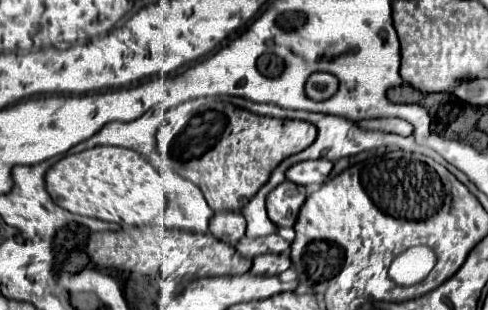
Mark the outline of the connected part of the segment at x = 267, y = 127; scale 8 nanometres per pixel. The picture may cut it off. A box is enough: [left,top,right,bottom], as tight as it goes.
[157,97,317,211]

